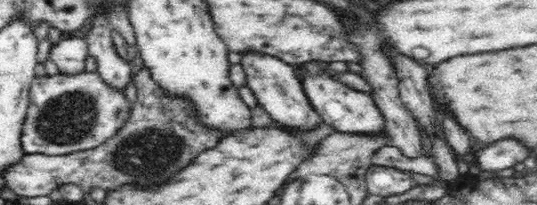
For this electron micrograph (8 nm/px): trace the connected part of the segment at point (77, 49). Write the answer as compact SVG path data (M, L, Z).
M70 35L51 46L48 58L58 66L59 72L70 75L85 71L87 55L87 42L81 36Z

